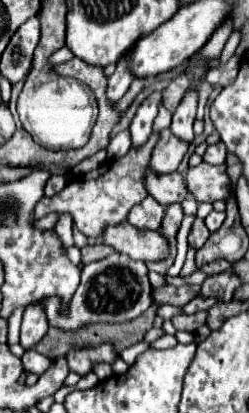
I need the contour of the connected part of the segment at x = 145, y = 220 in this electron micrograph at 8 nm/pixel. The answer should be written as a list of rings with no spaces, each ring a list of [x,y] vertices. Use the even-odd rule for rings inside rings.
[[[146,196],[146,200],[142,200],[138,206],[134,206],[134,210],[130,210],[128,214],[128,222],[136,228],[146,228],[146,230],[160,230],[164,218],[164,206],[154,202],[154,198]]]

